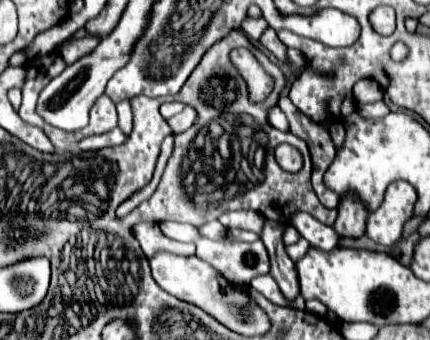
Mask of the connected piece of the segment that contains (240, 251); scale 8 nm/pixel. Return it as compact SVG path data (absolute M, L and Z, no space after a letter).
M208 240L196 242L196 256L212 264L228 282L236 286L248 286L258 274L268 274L268 252L260 240L246 244L234 240Z

